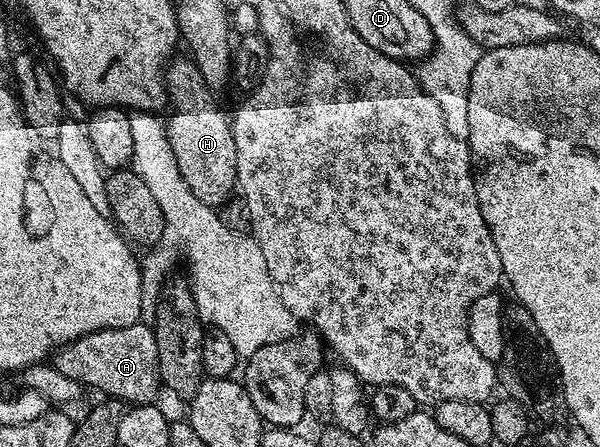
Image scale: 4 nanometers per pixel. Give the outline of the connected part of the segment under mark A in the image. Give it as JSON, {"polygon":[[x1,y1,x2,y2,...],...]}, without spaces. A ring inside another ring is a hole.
{"polygon":[[143,321,135,322,122,328,110,328,99,330,93,334,87,334,79,338,77,342,68,342,61,346,54,354,54,365,62,376,70,376,70,380,79,382,81,387,93,386,101,390,101,395,108,398,118,398,125,404,152,404,157,401,156,397,162,393,162,385,159,374,158,344,155,340,155,332,151,325]]}

